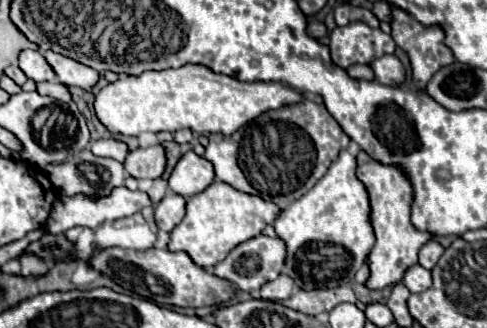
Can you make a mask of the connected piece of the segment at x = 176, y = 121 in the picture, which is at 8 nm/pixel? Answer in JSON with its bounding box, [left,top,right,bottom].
[95,65,303,135]

